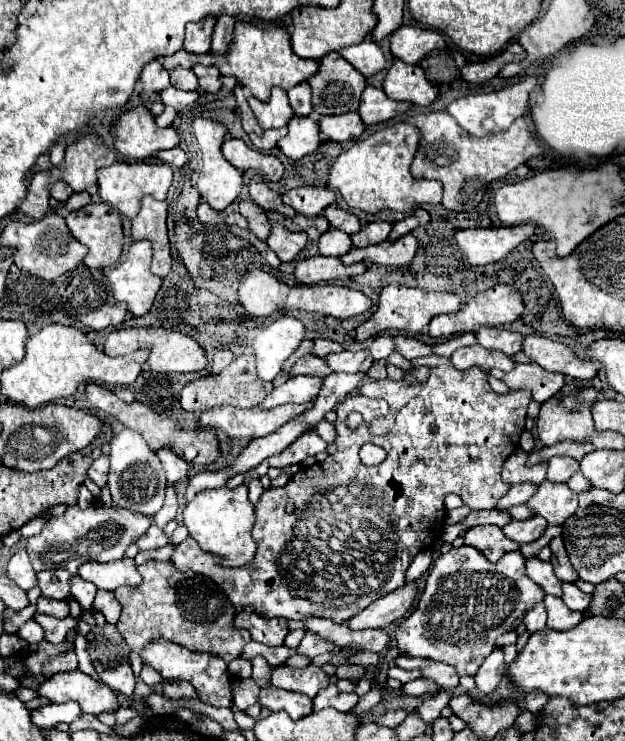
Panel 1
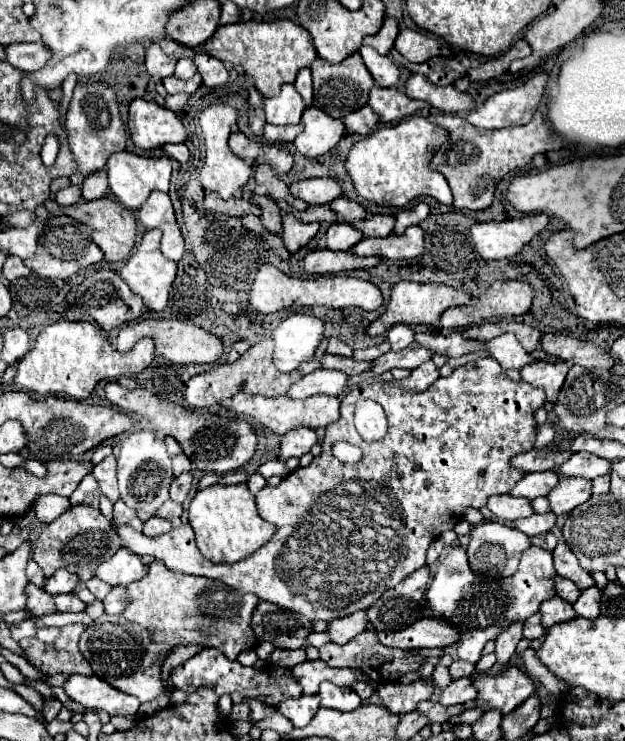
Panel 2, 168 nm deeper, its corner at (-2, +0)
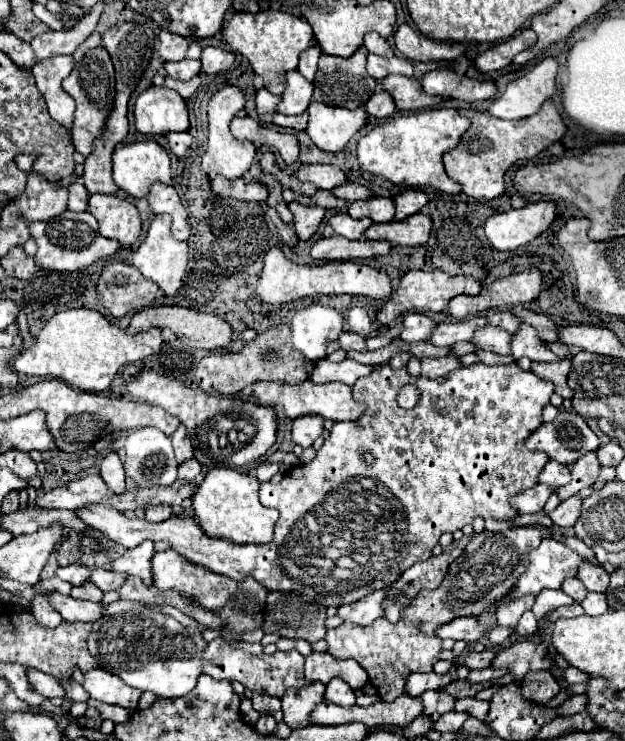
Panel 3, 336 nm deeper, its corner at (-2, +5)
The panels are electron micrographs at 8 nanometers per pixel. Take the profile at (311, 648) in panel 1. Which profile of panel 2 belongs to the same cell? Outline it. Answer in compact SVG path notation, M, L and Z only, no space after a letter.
M364 611L356 613L356 615L348 615L348 617L340 617L340 619L332 619L328 621L326 633L330 635L330 641L336 645L344 645L348 643L354 635L362 633L368 627L368 621L364 619Z

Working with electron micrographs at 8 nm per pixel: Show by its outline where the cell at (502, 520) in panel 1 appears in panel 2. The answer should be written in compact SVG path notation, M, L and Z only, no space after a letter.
M494 495L488 499L488 505L486 505L496 517L500 519L506 519L506 521L512 521L512 519L522 519L522 517L528 517L532 511L530 507L530 501L528 499L514 499L510 495Z

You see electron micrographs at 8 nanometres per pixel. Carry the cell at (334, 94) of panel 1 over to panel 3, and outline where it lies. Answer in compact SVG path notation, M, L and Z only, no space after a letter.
M360 46L350 58L322 54L318 62L318 72L314 78L314 100L328 106L348 108L348 110L364 106L376 90L376 80L366 72L366 56L368 56L368 50L364 46Z

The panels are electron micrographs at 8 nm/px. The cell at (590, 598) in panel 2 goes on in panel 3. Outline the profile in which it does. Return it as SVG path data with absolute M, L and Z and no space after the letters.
M588 592L586 600L580 602L580 604L582 604L582 608L584 608L584 612L588 616L600 616L600 614L604 614L608 610L606 596L600 594L600 592Z

